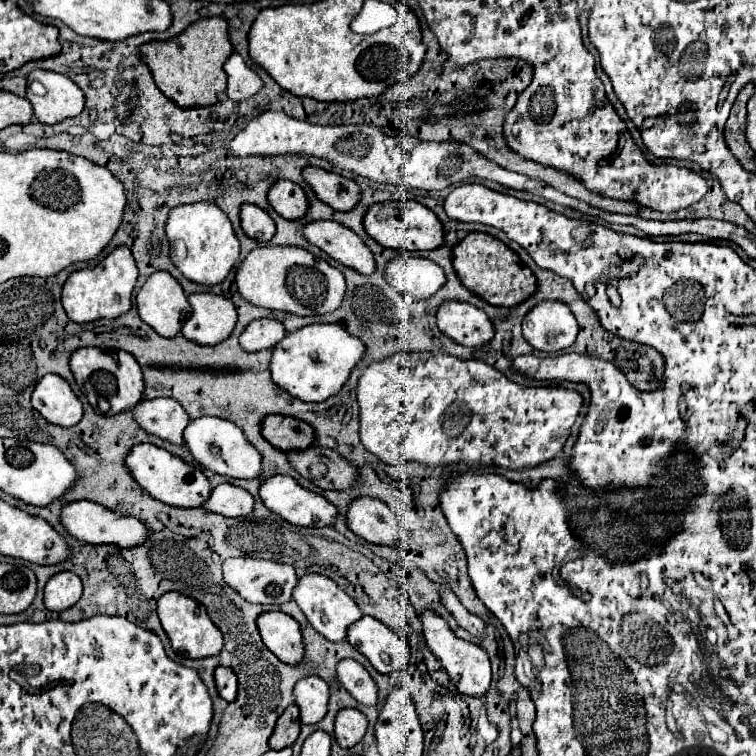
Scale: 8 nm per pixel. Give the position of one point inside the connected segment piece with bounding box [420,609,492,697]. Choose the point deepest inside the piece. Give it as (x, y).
(468, 665)

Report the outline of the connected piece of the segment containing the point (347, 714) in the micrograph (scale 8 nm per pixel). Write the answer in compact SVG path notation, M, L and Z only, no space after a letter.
M342 709L336 715L336 741L340 747L354 747L366 733L368 721L358 709Z

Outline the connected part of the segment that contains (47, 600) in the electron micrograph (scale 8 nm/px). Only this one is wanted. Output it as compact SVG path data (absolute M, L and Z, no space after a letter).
M62 571L50 577L44 589L44 605L48 611L64 611L82 597L82 581L72 571Z

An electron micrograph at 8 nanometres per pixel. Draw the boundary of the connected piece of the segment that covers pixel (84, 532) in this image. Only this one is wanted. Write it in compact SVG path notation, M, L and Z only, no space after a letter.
M92 501L68 503L62 511L62 523L70 535L80 539L82 543L92 543L92 545L116 545L120 549L132 549L144 545L150 537L150 529L142 523L142 519L114 513L112 509Z

